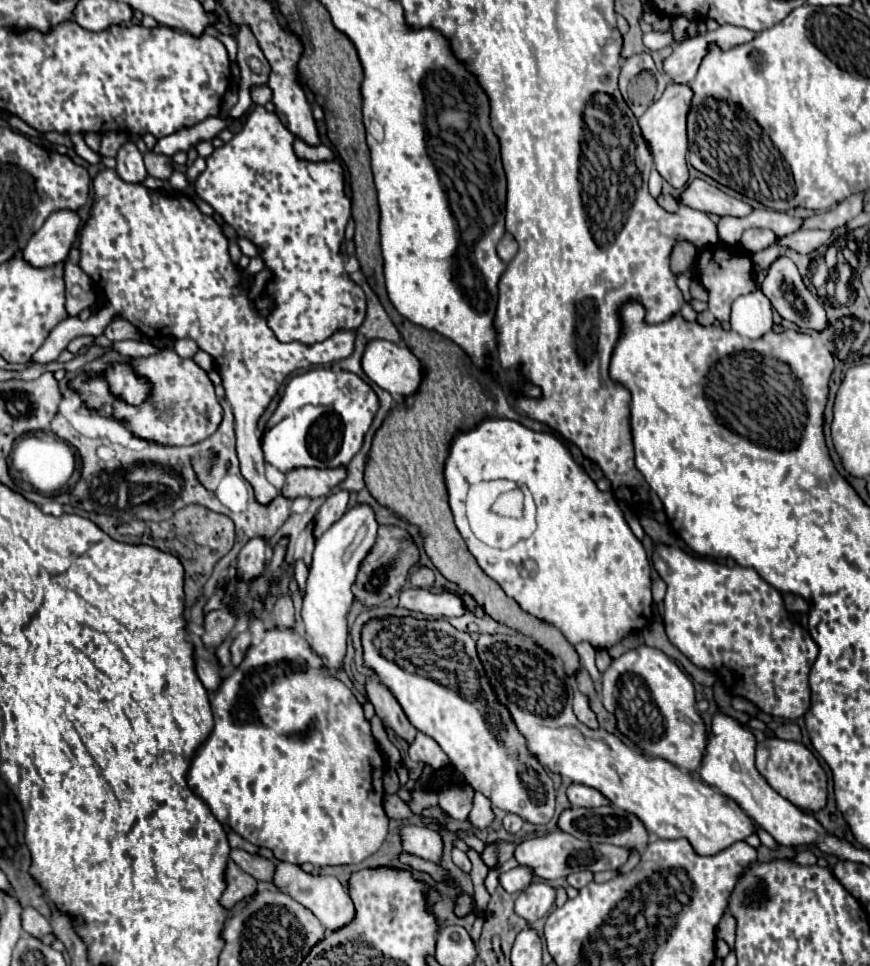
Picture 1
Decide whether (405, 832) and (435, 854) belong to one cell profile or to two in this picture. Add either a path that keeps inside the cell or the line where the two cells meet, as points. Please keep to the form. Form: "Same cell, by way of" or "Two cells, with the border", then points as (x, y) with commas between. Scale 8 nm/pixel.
Same cell, by way of (428, 853)

